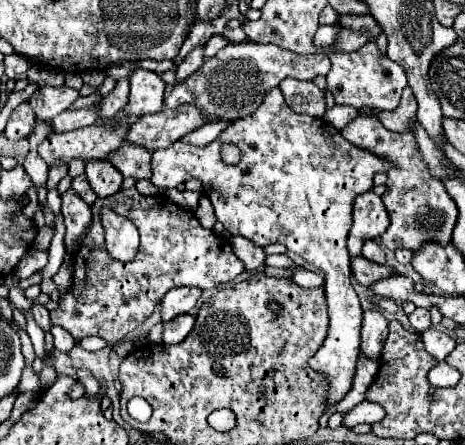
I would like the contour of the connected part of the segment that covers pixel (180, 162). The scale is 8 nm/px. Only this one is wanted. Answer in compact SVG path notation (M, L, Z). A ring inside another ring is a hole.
M277 88L265 94L253 114L233 122L209 146L189 146L179 140L165 150L155 150L151 168L151 182L157 188L175 188L191 178L199 178L215 208L217 220L231 236L249 238L261 248L267 244L283 244L289 252L315 264L325 274L331 326L323 346L309 360L309 366L327 382L327 410L341 402L353 386L363 314L357 292L351 286L349 254L361 254L365 240L381 236L389 226L389 214L381 198L369 190L373 188L373 176L377 172L389 172L393 162L385 162L385 158L353 146L325 120L293 112ZM225 144L241 150L237 164L223 162L221 150Z

